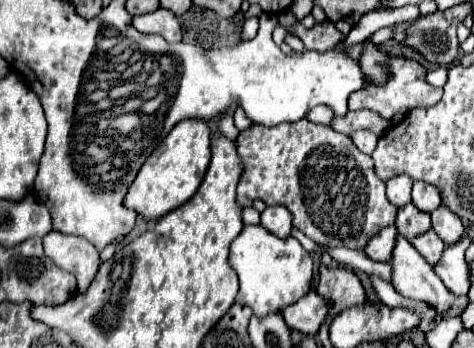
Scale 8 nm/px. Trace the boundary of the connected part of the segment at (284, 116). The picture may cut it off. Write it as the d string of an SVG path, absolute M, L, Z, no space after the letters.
M262 12L258 34L236 46L194 52L188 50L186 44L180 44L180 88L176 90L174 100L166 104L166 124L160 122L162 136L168 136L174 124L184 118L210 120L212 116L224 114L230 96L244 108L254 124L264 126L302 120L318 104L328 104L336 110L336 116L344 116L348 96L366 84L358 62L350 58L348 52L334 50L328 50L326 54L302 52L286 56L272 40L272 30L276 26L276 14Z

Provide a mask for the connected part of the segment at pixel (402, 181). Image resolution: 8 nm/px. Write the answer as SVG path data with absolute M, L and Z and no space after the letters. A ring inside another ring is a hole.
M394 176L386 182L386 196L398 208L410 202L410 190L412 190L410 176Z

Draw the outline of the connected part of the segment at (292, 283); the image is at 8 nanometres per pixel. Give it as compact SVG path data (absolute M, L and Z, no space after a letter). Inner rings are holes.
M248 224L242 228L240 236L230 246L228 262L240 280L236 304L250 306L256 316L280 312L310 292L312 256L302 250L300 242L296 242L292 236L278 238L262 224Z

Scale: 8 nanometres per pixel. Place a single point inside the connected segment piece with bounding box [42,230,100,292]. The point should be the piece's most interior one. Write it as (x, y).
(72, 253)

